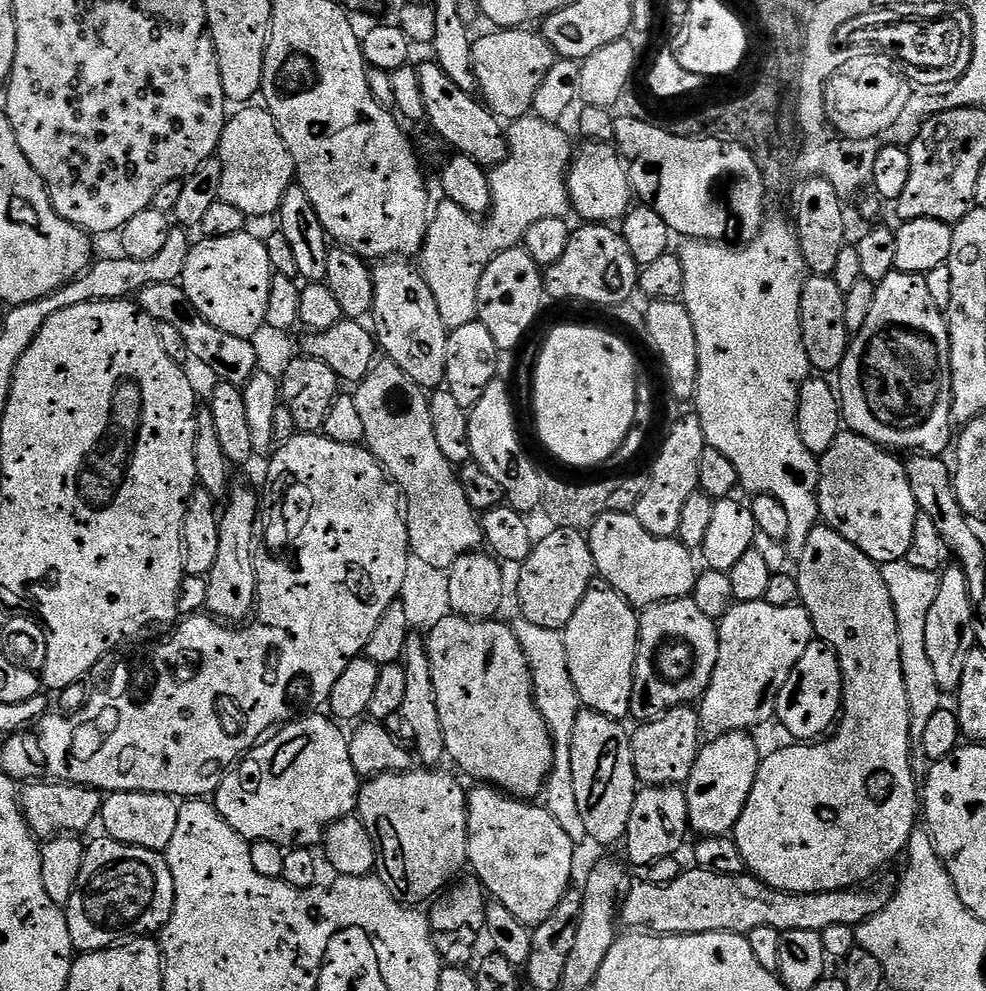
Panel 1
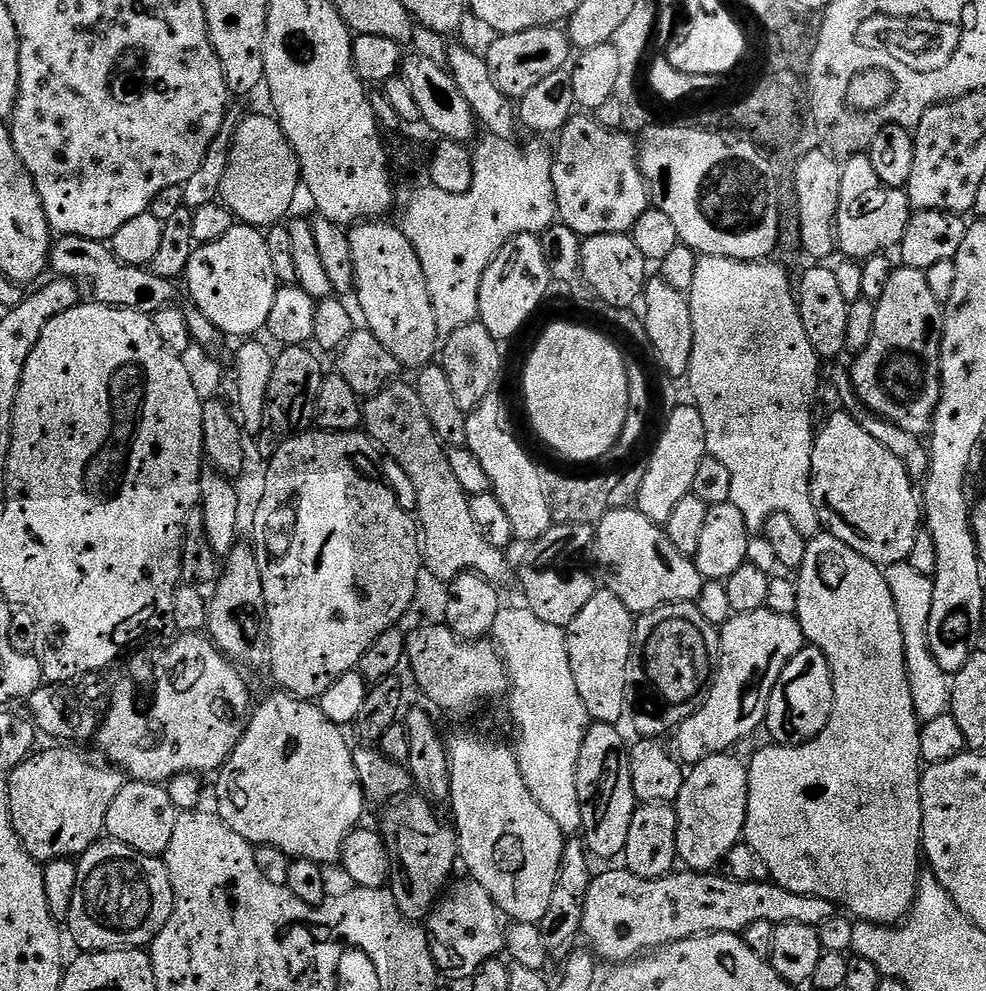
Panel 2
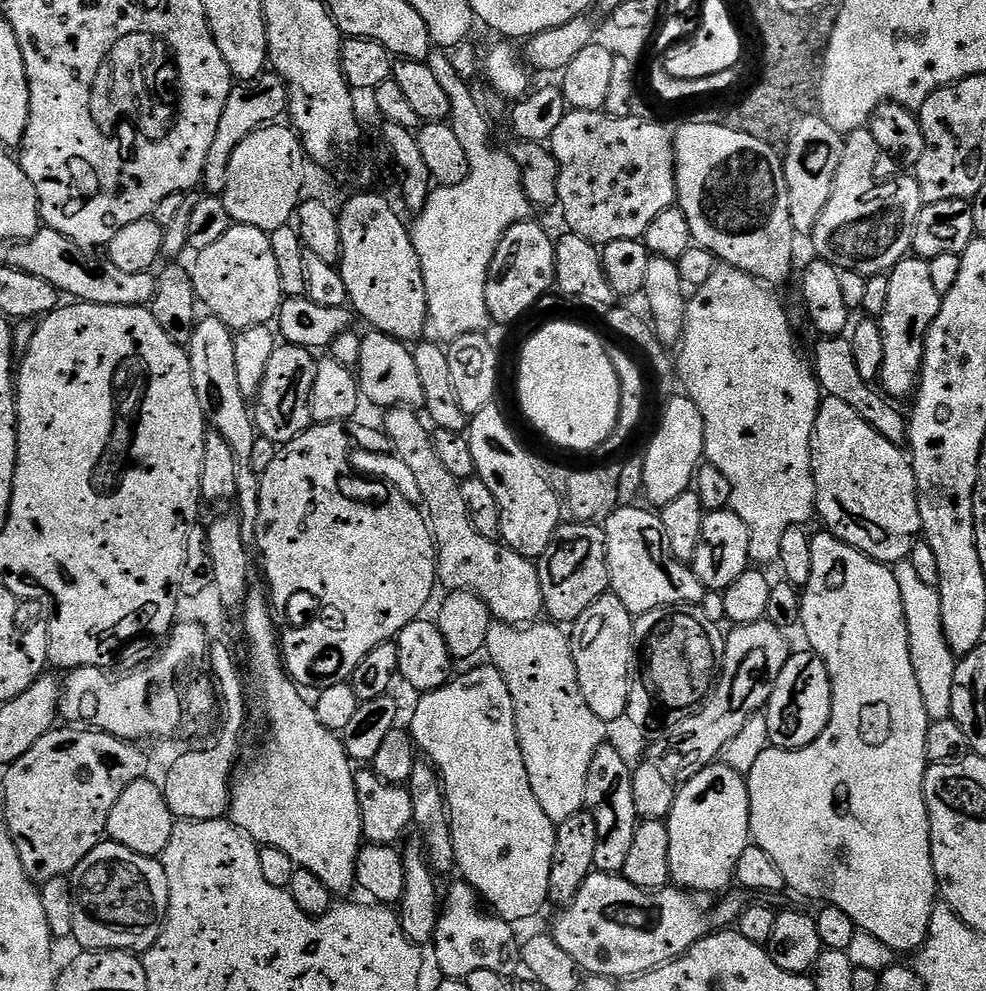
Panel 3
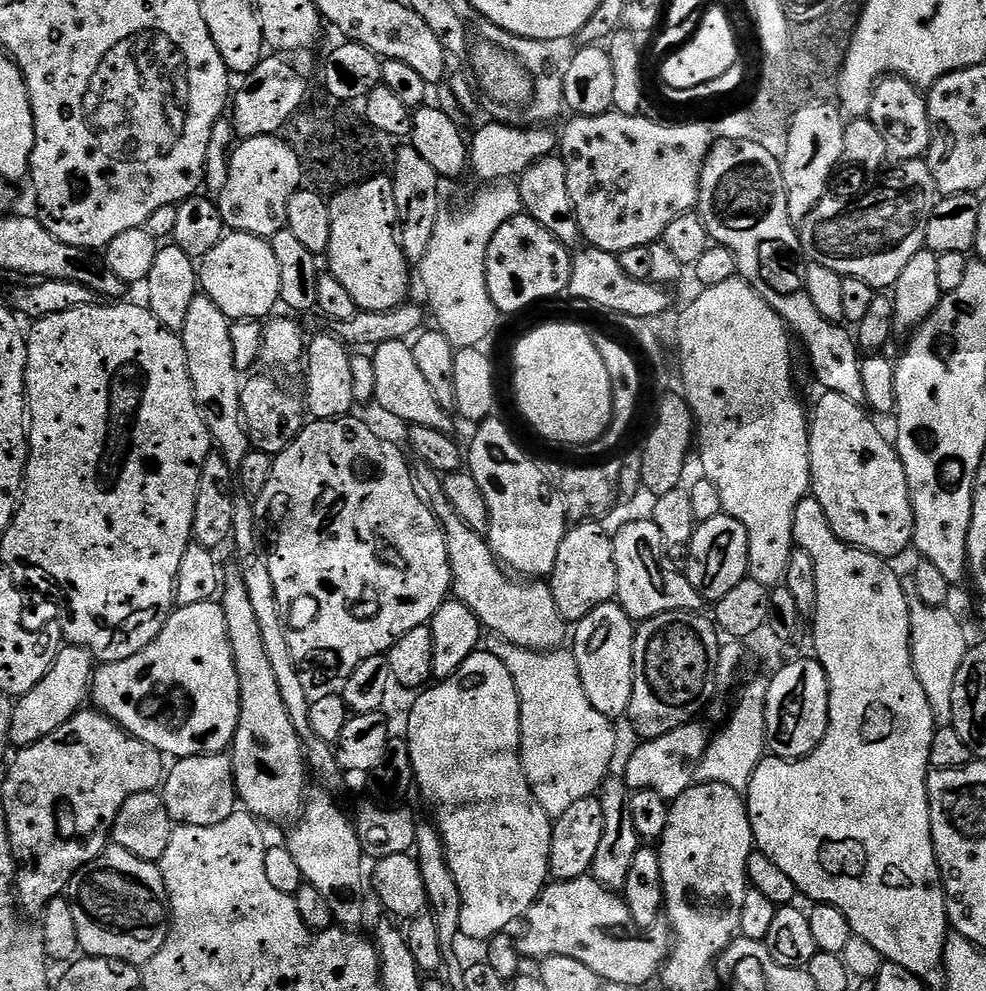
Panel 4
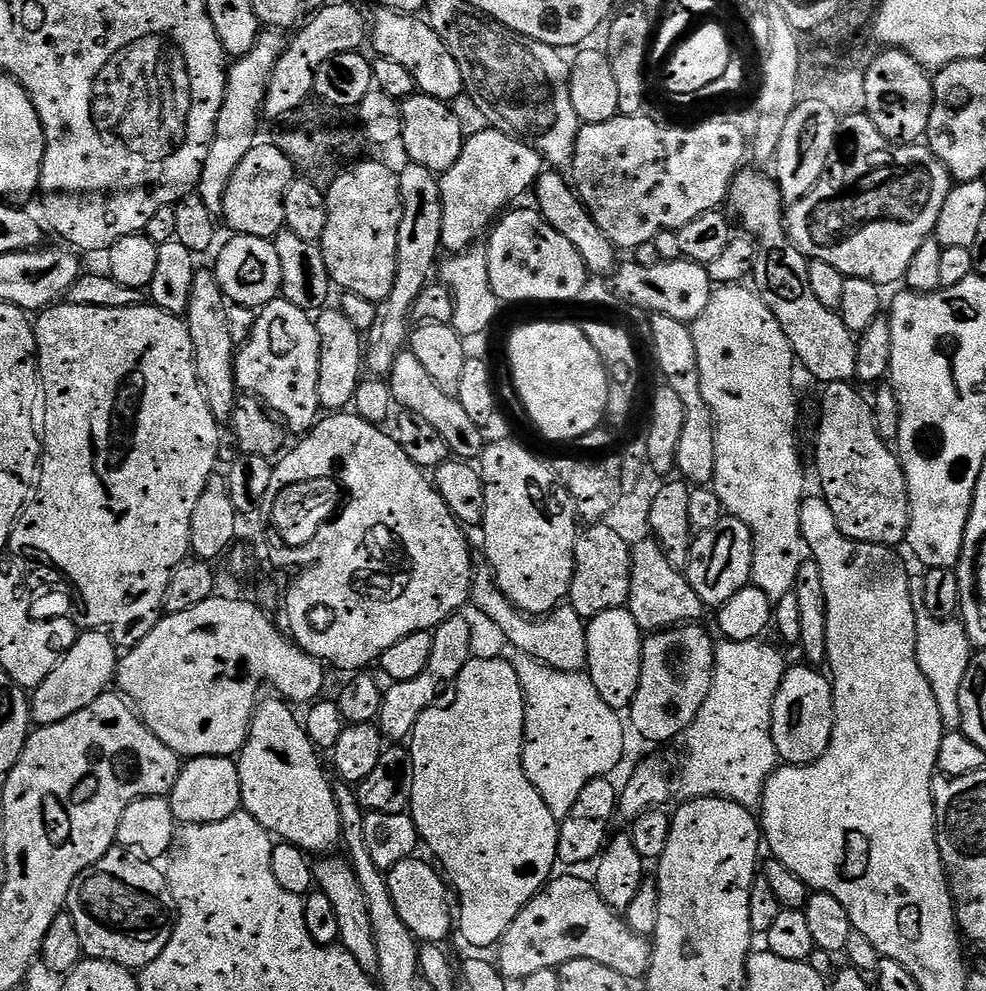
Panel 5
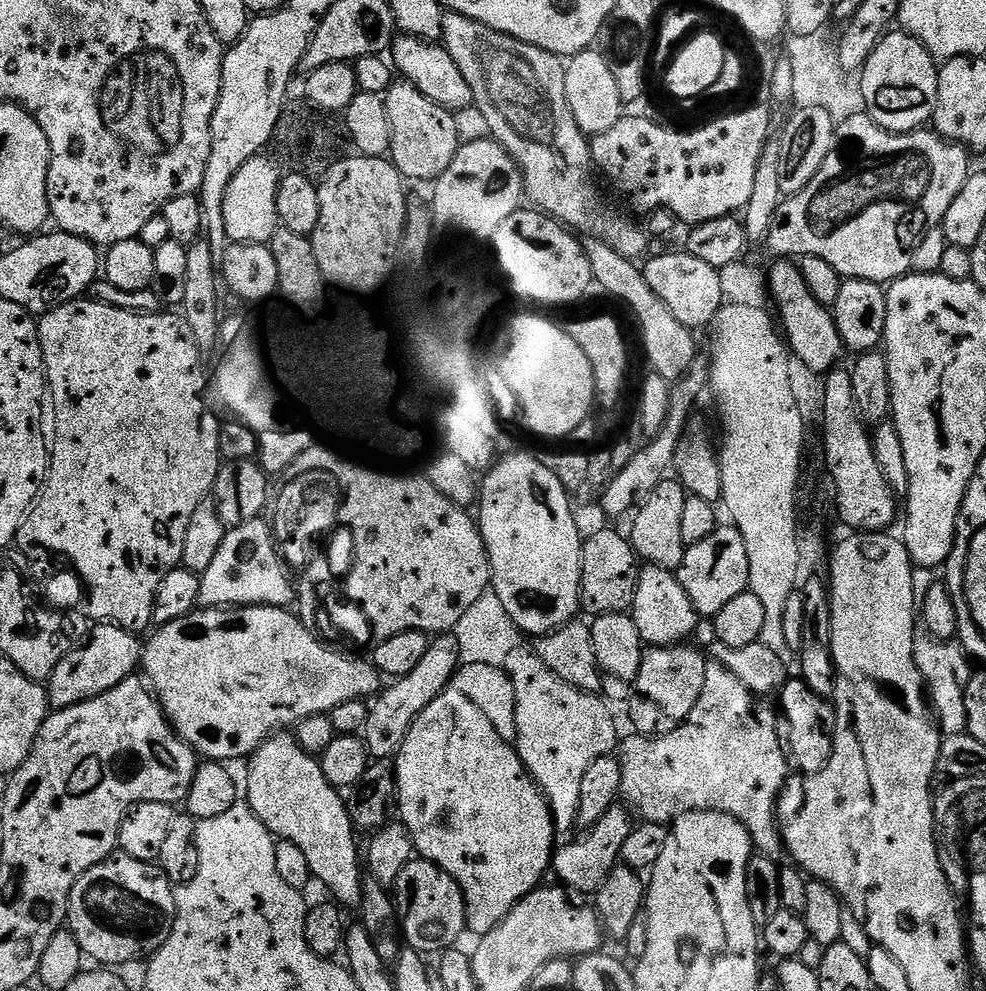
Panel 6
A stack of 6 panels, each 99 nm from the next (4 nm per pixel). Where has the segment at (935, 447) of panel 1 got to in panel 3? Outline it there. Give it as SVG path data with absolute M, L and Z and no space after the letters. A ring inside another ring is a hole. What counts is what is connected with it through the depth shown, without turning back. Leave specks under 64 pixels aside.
M905 258L887 273L887 277L890 294L886 297L886 310L878 318L882 330L882 370L878 384L889 397L911 397L920 383L920 367L924 365L924 343L934 318L938 318L940 313L942 297L938 290L934 290L927 260Z

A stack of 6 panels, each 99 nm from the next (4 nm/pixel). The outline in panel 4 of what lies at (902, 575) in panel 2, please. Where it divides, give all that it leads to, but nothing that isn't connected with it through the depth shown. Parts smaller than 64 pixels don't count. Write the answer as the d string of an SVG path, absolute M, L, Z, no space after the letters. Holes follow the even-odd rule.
M909 599L910 626L912 627L912 665L922 690L926 693L926 702L930 702L930 714L934 714L937 728L951 728L954 714L954 682L958 679L958 670L962 658L966 658L970 639L964 633L960 620L951 612L951 607L935 608L922 600Z

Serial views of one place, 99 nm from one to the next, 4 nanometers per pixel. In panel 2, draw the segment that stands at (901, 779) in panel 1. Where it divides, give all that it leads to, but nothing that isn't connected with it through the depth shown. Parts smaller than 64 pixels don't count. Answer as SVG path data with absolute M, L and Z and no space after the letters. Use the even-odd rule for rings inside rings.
M827 534L811 537L806 546L806 558L798 570L796 580L798 590L798 610L795 617L800 621L805 641L811 647L822 650L830 662L834 682L834 706L828 724L812 740L805 744L786 744L764 748L748 769L748 817L744 823L743 839L766 862L771 883L782 886L799 896L817 896L839 906L857 921L870 924L895 926L908 915L912 903L916 901L916 891L922 875L922 802L920 801L920 778L922 761L920 758L920 729L922 722L916 717L914 698L910 698L910 682L906 674L904 639L902 626L898 626L898 610L894 606L894 594L886 586L886 578L881 565L871 564L862 554L858 554L846 542Z

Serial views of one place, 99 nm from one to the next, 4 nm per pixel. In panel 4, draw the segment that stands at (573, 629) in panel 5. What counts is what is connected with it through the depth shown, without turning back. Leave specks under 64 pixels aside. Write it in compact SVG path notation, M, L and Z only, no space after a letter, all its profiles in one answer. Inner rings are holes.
M417 467L414 479L416 487L420 489L420 496L431 506L432 513L440 519L448 539L452 571L451 595L466 606L470 606L470 610L474 610L474 614L480 620L481 629L488 631L489 628L493 637L510 642L519 648L528 648L532 652L563 649L570 636L570 624L562 618L558 602L554 602L551 583L521 582L509 575L492 553L492 547L488 545L487 539L470 530L470 526L466 526L466 522L458 518L456 507L444 492L441 477L433 468Z

